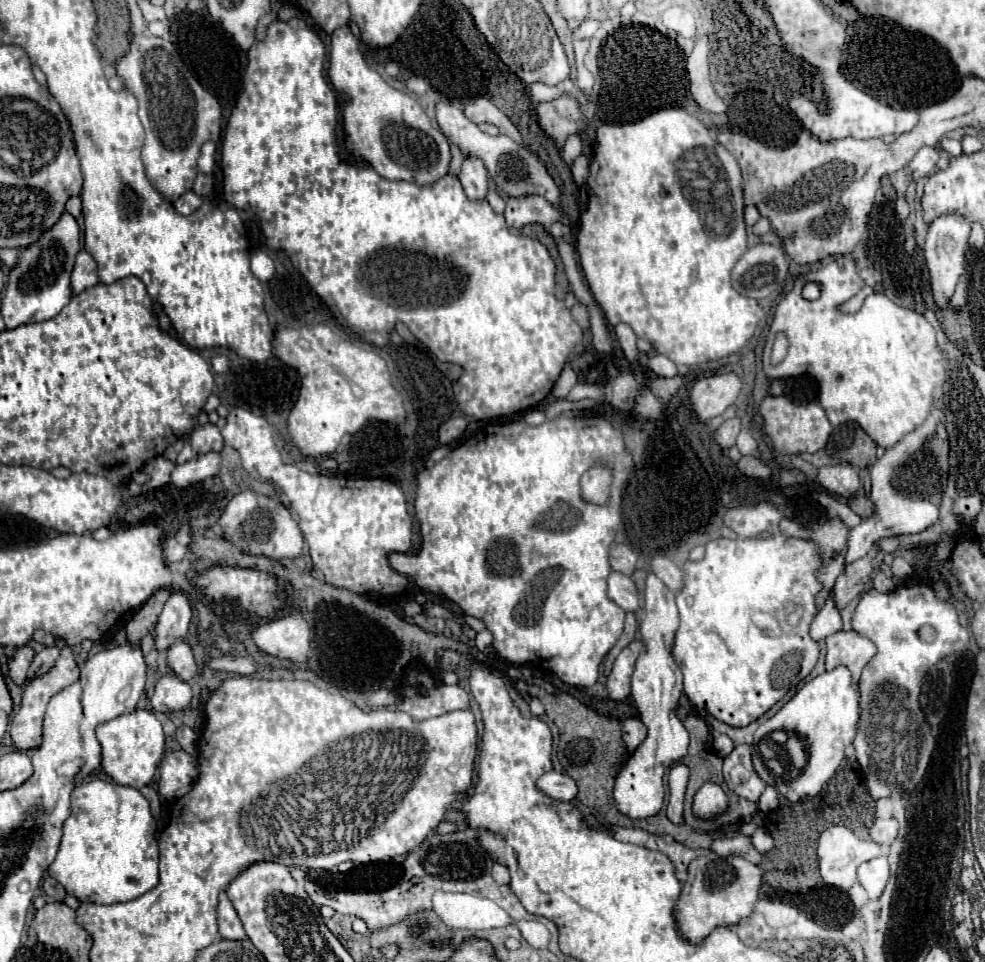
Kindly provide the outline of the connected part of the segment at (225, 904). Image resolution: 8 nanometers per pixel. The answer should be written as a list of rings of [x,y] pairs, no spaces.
[[[226,893],[220,895],[220,903],[218,903],[218,927],[220,927],[220,935],[222,939],[244,939],[244,927],[238,919],[238,913],[234,911],[230,899],[226,897]]]

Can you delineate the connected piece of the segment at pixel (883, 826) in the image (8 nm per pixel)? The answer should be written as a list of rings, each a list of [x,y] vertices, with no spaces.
[[[878,819],[870,827],[870,837],[878,845],[890,845],[898,835],[898,821],[896,819]]]

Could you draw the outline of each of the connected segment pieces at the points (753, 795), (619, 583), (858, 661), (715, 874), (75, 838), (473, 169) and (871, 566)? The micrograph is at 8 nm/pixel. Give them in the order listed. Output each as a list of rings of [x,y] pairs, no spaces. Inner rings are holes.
[[[734,745],[734,751],[724,759],[722,775],[732,793],[754,803],[760,799],[766,787],[752,767],[748,745]]]
[[[610,571],[608,575],[608,597],[622,607],[624,611],[638,611],[640,609],[640,597],[636,591],[634,581],[618,571]]]
[[[838,631],[826,637],[826,671],[844,665],[852,673],[852,683],[860,679],[860,671],[874,657],[876,647],[866,637],[852,631]]]
[[[716,853],[696,857],[688,867],[688,879],[682,883],[682,893],[674,907],[678,933],[686,941],[700,945],[716,927],[736,925],[750,917],[758,901],[762,873],[758,865],[744,857],[720,857]]]
[[[94,779],[74,787],[70,809],[72,813],[64,823],[58,855],[48,867],[48,873],[66,889],[68,895],[88,903],[126,903],[158,885],[158,843],[154,839],[156,823],[148,801],[138,789],[116,785],[114,781]]]
[[[464,159],[462,173],[460,173],[460,183],[472,201],[484,201],[488,195],[488,175],[484,169],[484,163],[480,159]]]
[[[874,547],[866,557],[848,563],[844,571],[838,575],[832,587],[832,601],[836,609],[844,609],[854,597],[858,597],[862,591],[870,587],[872,573],[876,569],[876,553],[878,547]]]

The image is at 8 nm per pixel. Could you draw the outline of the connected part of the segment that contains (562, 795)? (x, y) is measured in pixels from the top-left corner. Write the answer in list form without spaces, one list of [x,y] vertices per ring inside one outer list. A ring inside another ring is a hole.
[[[548,771],[538,781],[536,787],[542,791],[542,795],[554,799],[554,801],[572,801],[576,797],[576,783],[560,771]]]

